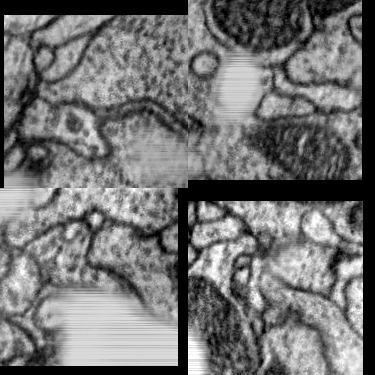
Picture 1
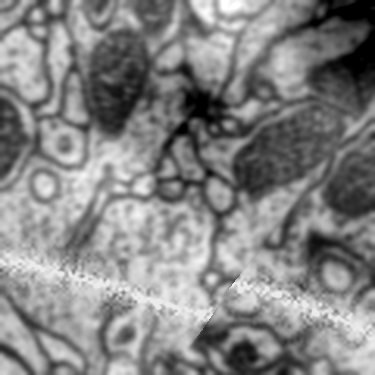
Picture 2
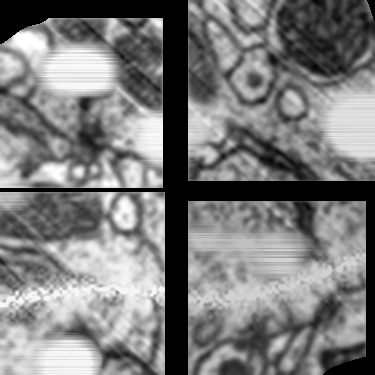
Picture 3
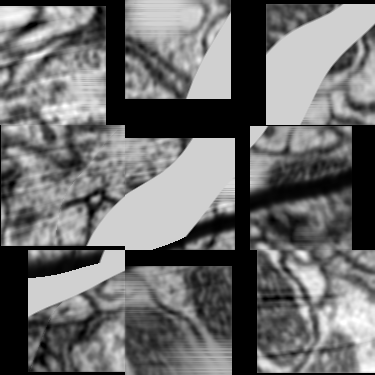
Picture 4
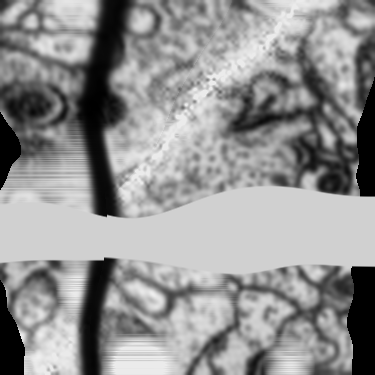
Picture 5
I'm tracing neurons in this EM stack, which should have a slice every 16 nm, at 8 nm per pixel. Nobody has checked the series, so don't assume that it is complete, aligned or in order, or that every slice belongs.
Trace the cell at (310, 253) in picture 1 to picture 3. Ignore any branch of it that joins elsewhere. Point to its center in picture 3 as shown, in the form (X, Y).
(59, 102)

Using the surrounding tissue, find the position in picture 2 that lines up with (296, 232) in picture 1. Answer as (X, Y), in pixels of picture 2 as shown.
(178, 77)

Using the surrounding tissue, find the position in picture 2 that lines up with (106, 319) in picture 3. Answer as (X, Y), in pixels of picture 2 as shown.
(288, 253)

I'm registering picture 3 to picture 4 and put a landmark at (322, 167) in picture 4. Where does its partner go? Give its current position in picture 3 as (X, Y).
(196, 49)

